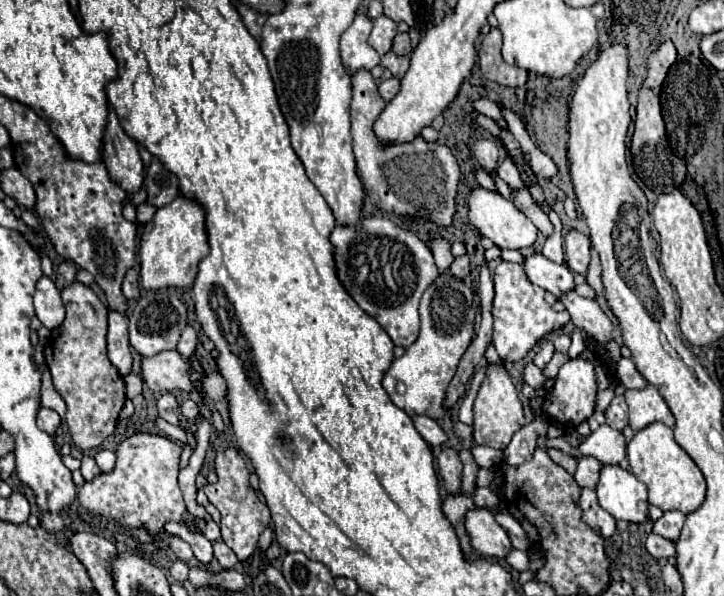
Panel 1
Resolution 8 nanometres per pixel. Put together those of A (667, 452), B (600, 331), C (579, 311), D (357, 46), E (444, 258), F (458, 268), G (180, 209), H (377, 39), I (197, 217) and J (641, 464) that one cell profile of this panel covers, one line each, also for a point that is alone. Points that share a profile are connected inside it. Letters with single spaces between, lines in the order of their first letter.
A J
B C
D
E
F
G I
H

